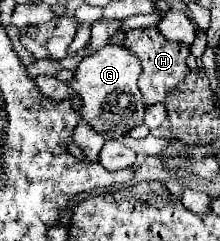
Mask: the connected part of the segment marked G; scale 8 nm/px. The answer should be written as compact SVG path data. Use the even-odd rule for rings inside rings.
M119 41L119 43L107 43L91 57L85 57L75 69L75 75L69 85L47 75L39 75L33 80L37 83L39 91L53 101L63 101L71 93L77 93L83 99L83 109L81 109L83 121L105 139L119 139L121 135L129 133L133 127L141 125L145 117L143 95L139 95L137 89L139 75L141 75L139 59L135 59L135 55L127 51L125 43Z

